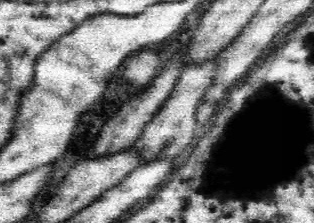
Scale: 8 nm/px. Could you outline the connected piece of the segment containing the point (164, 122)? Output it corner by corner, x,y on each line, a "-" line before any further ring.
212,56
200,64
190,64
180,72
178,80
167,97
166,102
159,108
159,111
146,124
142,134
136,139
133,148
139,154
140,164
146,164
150,160
164,160
170,156
178,156
182,150
188,148
188,144
194,138
194,132
198,128
196,120
196,109
201,105
209,84
217,71
217,56

